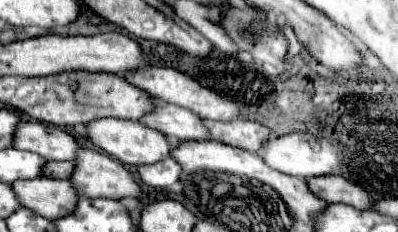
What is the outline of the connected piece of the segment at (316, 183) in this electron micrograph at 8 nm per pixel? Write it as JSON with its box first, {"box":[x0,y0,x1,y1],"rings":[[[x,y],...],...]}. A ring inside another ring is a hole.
{"box":[308,175,370,209],"rings":[[[322,175],[322,177],[310,177],[308,189],[324,199],[326,203],[344,203],[354,205],[356,209],[370,209],[370,197],[366,191],[360,189],[360,185],[354,185],[352,181],[344,179],[342,175]]]}

